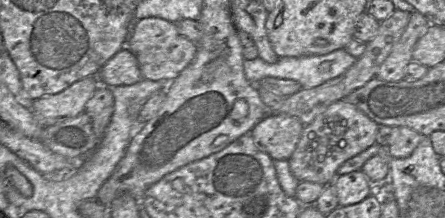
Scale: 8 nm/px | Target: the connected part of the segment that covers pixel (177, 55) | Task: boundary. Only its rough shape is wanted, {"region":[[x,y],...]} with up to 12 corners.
{"region":[[139,20],[128,41],[143,78],[172,81],[196,55],[176,24]]}

